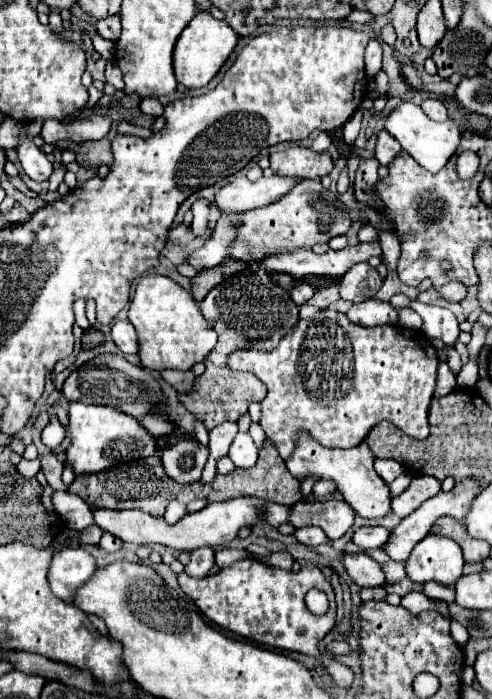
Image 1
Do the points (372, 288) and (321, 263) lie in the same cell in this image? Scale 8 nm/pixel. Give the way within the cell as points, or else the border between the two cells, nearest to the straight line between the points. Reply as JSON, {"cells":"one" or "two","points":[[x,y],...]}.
{"cells":"two","points":[[338,280],[340,277],[343,277],[349,270],[351,270],[351,268],[355,266],[355,264],[360,264],[361,262],[368,262]]}

